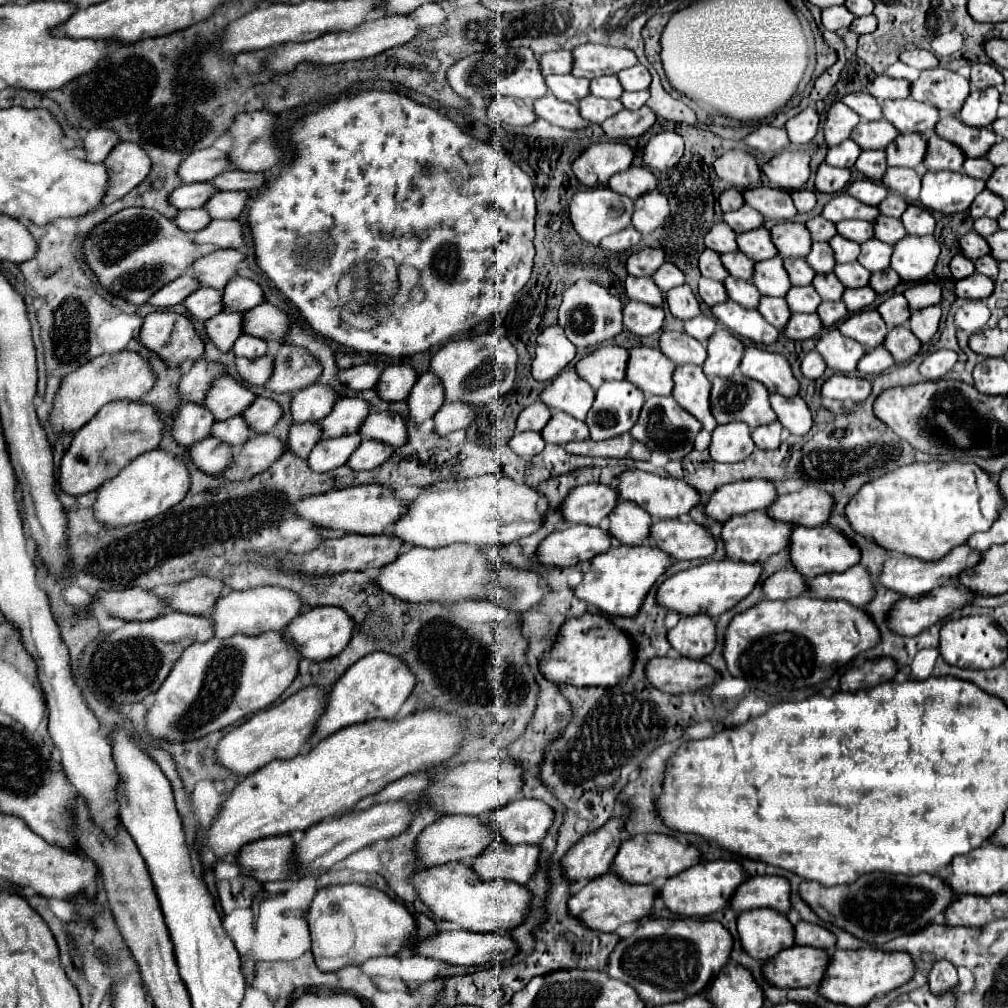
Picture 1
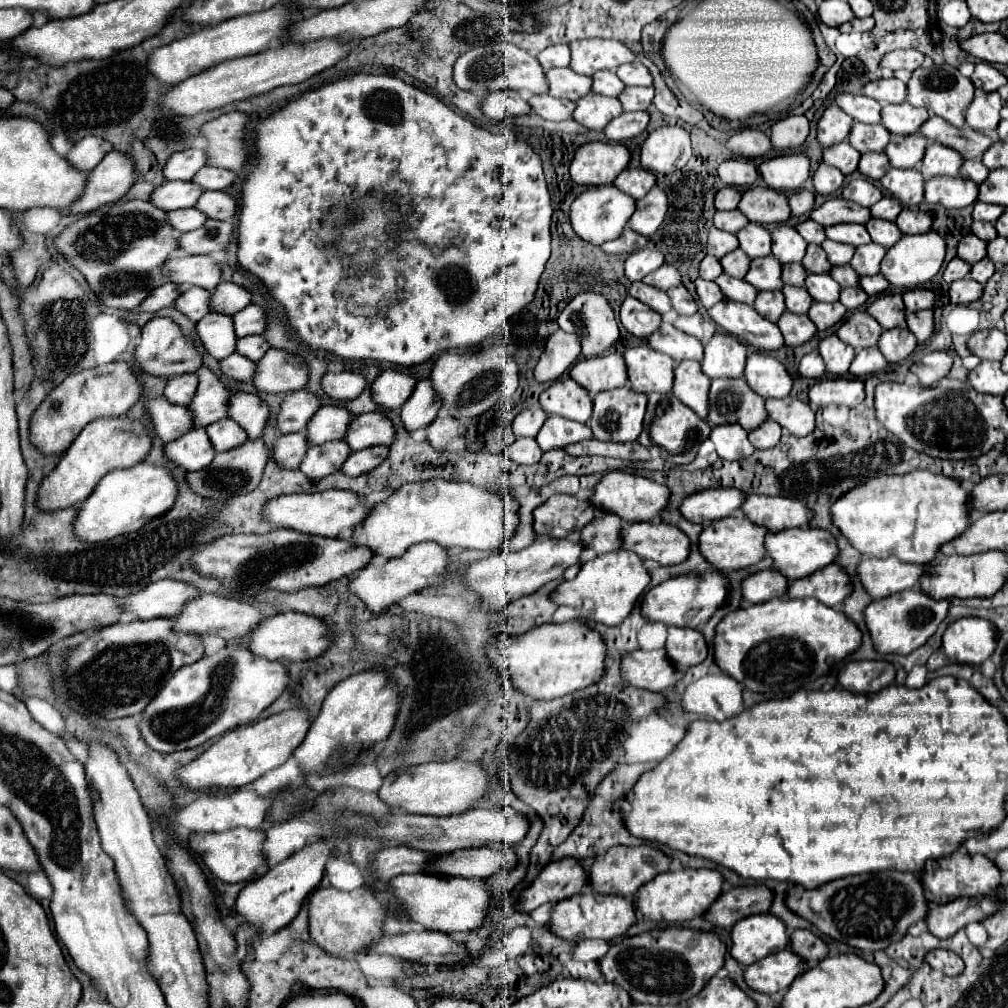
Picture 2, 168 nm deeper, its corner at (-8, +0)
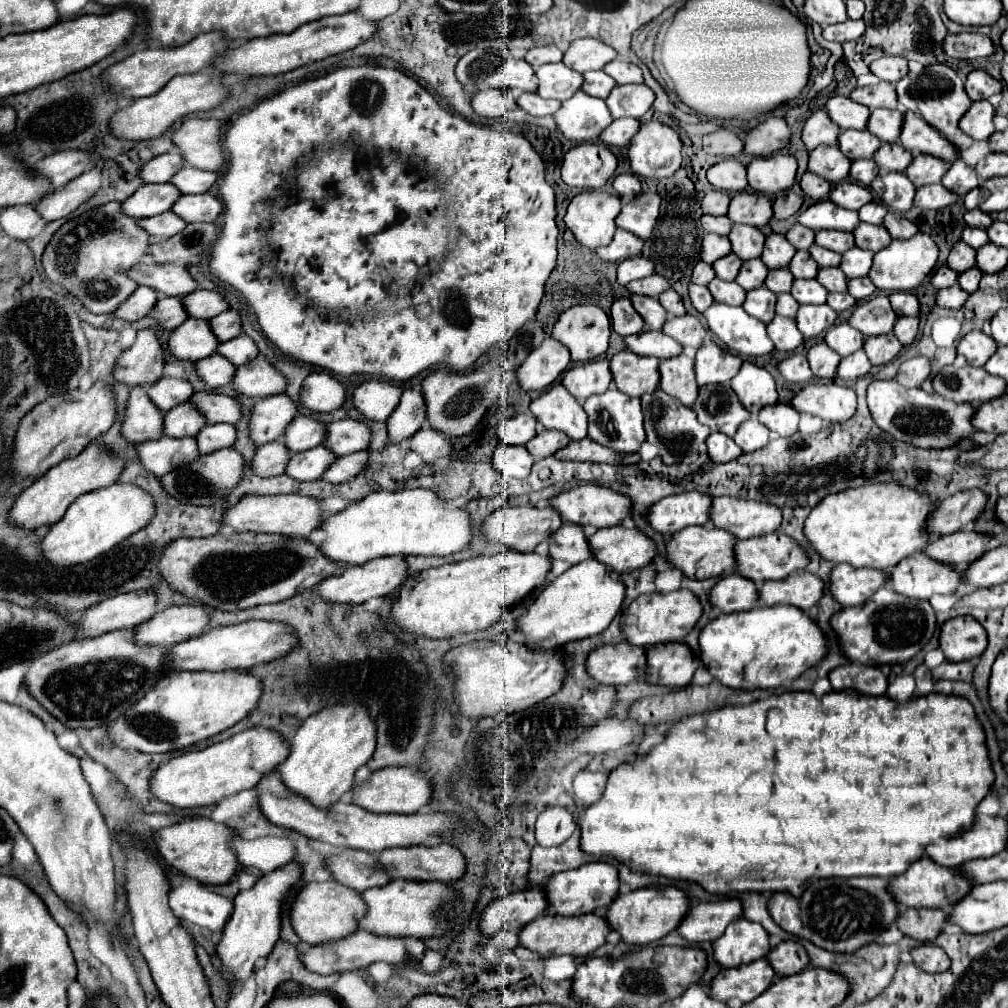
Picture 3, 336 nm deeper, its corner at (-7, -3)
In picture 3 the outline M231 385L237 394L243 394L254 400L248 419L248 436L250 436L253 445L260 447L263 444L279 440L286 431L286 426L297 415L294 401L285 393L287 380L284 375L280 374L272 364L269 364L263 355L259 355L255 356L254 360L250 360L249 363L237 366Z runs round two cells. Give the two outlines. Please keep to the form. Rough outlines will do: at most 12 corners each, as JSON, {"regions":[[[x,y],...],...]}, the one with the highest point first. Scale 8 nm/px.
{"regions":[[[263,355],[237,366],[231,385],[257,400],[285,393],[287,380]],[[286,393],[254,400],[248,436],[275,442],[297,415]]]}

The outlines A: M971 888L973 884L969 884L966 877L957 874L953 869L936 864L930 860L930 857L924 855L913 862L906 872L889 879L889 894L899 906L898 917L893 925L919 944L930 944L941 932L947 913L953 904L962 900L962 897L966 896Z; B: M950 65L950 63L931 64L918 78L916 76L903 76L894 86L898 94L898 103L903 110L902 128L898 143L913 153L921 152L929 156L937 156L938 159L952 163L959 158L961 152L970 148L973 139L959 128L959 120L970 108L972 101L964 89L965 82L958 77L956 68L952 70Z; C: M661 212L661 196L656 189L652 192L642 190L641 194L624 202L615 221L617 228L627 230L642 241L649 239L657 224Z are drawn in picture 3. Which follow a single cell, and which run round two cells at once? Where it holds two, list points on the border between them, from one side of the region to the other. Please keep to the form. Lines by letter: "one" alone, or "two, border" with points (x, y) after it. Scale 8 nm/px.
A: two, border (899, 906), (938, 908), (946, 913)
B: two, border (903, 110), (916, 112), (954, 147), (958, 155)
C: one

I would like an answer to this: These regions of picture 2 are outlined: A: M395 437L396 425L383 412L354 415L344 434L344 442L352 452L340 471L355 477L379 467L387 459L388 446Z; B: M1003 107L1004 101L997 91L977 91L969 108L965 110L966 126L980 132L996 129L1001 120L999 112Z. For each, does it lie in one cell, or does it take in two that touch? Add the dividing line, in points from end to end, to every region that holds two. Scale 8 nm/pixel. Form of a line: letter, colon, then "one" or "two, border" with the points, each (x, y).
A: two, border (387, 446), (376, 444), (352, 452)
B: one

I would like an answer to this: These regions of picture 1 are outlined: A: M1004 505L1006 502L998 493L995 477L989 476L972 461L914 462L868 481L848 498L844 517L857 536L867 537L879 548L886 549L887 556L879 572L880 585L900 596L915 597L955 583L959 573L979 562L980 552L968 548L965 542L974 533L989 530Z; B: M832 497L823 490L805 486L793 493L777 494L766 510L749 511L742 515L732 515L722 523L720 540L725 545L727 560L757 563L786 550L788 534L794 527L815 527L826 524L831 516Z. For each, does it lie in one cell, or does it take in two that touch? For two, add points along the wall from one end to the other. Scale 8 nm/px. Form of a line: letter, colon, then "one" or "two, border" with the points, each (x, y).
A: two, border (964, 544), (956, 545), (937, 560), (921, 560), (917, 557), (898, 552), (887, 553)
B: two, border (766, 510), (765, 513), (772, 519), (781, 520), (794, 526)

